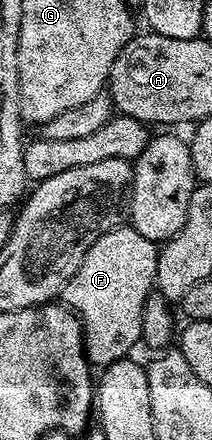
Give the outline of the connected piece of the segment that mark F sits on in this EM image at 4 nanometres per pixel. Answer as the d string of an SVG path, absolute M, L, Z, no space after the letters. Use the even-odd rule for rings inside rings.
M131 225L116 227L110 233L102 233L90 249L86 249L86 257L82 257L82 265L66 281L60 290L59 298L65 307L76 314L84 329L84 352L88 355L89 364L103 369L114 361L131 356L132 346L141 342L142 313L146 305L146 297L153 294L156 285L156 266L160 260L157 244L152 243L142 233L135 231Z

